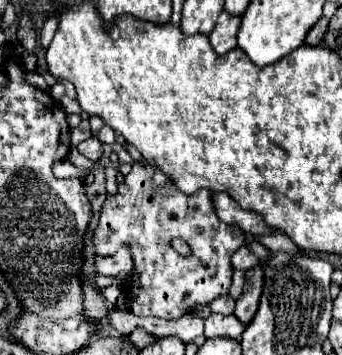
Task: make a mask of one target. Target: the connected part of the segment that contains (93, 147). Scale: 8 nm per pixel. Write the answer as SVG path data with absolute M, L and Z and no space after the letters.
M88 138L88 140L84 140L84 142L80 142L78 144L78 152L80 154L84 154L88 160L100 160L100 156L102 156L102 144L100 144L100 140L98 138Z

